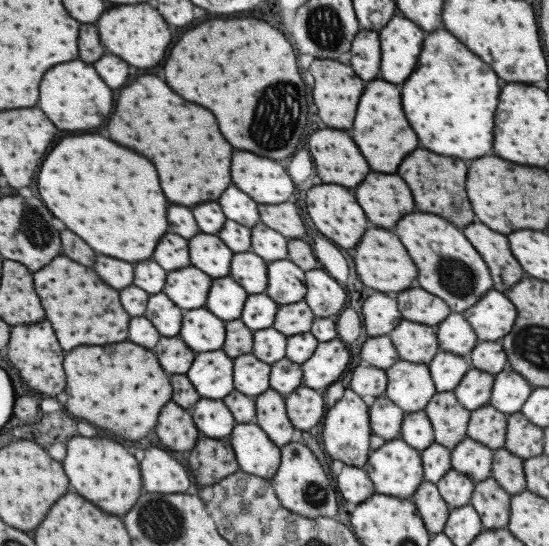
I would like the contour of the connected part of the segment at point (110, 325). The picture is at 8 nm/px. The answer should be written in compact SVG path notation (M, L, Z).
M55 257L41 267L41 271L33 273L33 285L61 349L125 341L129 315L121 309L117 291L101 283L91 269L85 269L67 257Z

